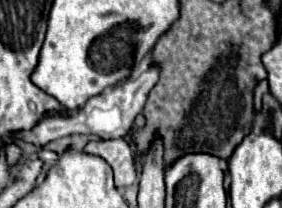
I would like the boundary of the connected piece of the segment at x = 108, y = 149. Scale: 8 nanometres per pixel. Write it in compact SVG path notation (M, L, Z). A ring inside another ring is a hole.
M124 138L90 142L84 148L84 152L100 156L100 158L104 158L112 166L114 180L116 180L118 188L126 188L126 186L134 184L134 180L136 180L134 154L132 154L132 150L130 150L130 146L128 146L128 142Z

